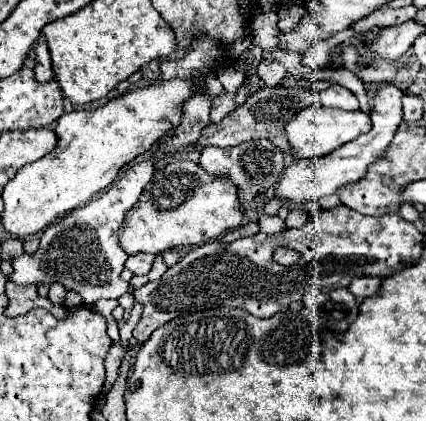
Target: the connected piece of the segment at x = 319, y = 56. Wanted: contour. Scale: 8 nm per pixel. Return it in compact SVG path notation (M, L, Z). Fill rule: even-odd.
M344 30L344 32L338 32L334 38L328 38L320 44L314 44L306 54L302 56L302 64L308 66L310 70L324 70L328 66L328 60L330 60L330 50L334 50L338 44L346 42L346 40L352 40L354 38L354 30Z

